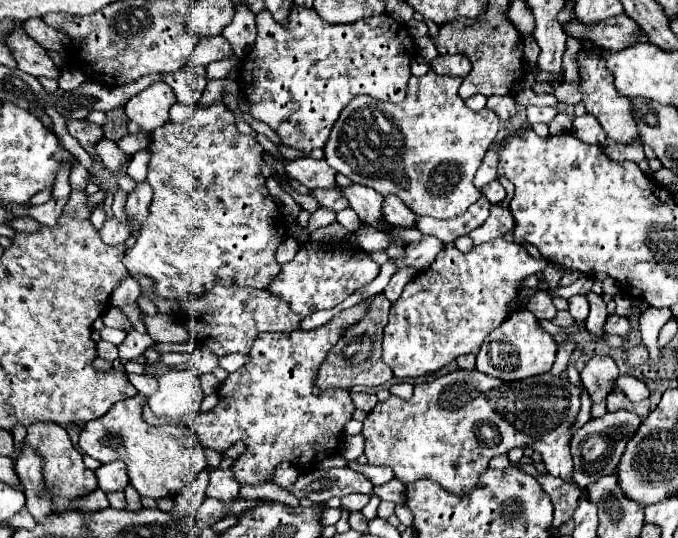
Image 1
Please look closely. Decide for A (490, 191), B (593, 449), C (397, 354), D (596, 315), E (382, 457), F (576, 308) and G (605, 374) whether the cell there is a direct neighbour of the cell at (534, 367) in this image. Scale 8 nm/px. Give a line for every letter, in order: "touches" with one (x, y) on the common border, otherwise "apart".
A: apart
B: apart
C: touches (492, 330)
D: apart
E: touches (509, 380)
F: apart
G: apart

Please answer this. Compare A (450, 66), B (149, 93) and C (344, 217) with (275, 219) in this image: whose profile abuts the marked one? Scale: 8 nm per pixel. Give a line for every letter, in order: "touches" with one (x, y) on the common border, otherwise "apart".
A: apart
B: touches (158, 127)
C: apart

